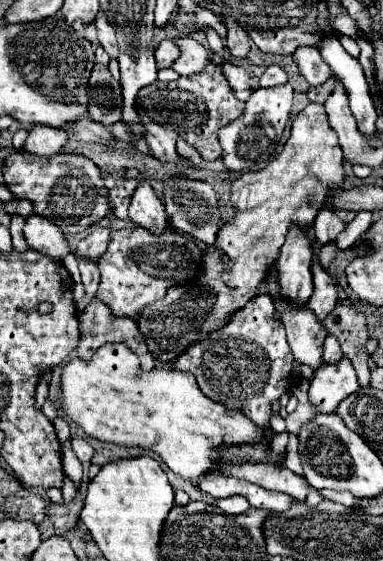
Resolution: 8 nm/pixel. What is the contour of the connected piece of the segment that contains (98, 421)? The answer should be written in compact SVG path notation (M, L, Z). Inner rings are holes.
M121 342L103 344L91 360L75 358L67 362L61 370L61 384L59 384L59 402L61 402L61 414L75 422L85 434L99 438L103 442L123 444L123 446L143 446L153 448L161 454L165 464L185 480L197 480L203 472L211 470L213 462L219 462L221 458L217 452L213 452L213 446L217 444L255 444L261 440L271 440L275 434L273 430L261 430L245 414L239 410L229 410L221 402L215 402L201 394L195 378L187 372L177 370L165 370L165 368L153 368L151 372L143 372L137 356L123 346Z

